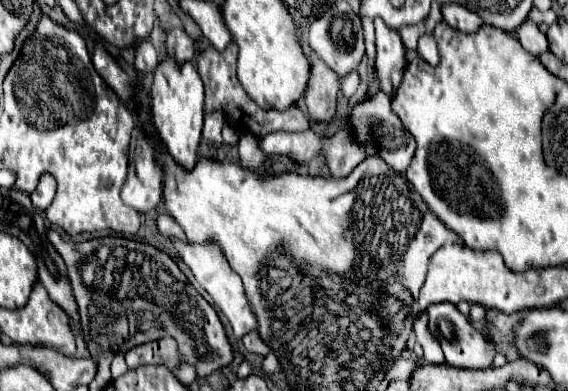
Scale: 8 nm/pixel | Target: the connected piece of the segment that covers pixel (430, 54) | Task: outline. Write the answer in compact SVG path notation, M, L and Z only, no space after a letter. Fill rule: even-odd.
M423 35L423 37L419 39L417 49L409 49L409 51L407 51L405 61L409 63L411 59L423 59L423 61L427 61L429 65L437 65L437 63L439 63L437 45L435 45L435 41L433 41L431 35Z

